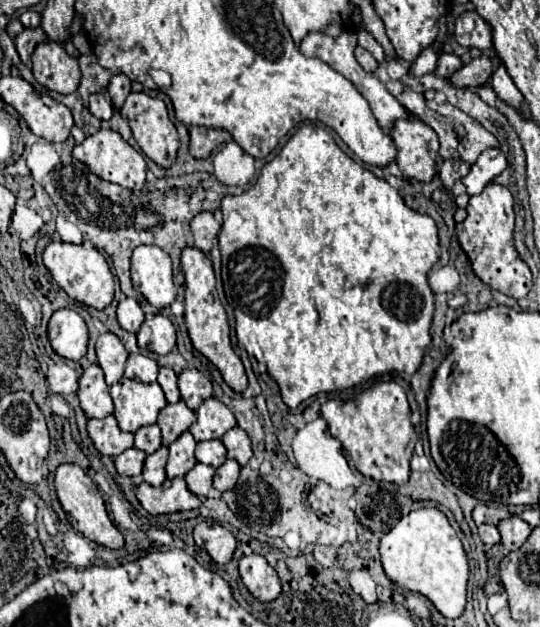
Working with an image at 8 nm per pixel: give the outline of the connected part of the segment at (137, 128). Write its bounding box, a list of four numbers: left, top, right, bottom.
[120,93,180,169]

